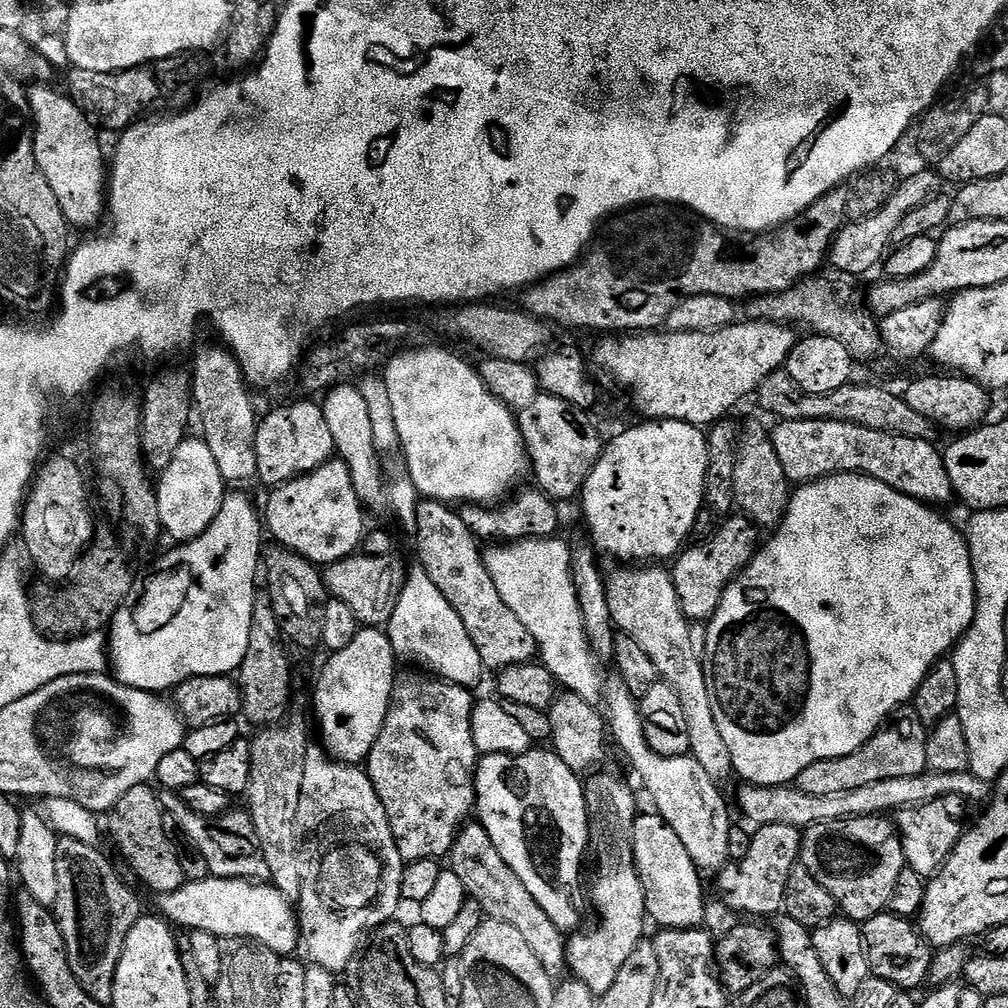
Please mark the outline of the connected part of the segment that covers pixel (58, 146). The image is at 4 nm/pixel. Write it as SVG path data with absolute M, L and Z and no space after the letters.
M36 82L27 89L38 170L50 182L50 190L54 190L54 198L58 198L58 206L69 225L76 228L99 225L106 212L106 152L100 149L97 125L78 110L67 91L59 92L52 86L48 82Z

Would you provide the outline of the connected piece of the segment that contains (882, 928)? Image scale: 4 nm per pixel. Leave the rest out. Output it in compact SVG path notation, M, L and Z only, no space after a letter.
M885 910L878 913L874 918L863 921L864 947L868 949L868 971L873 976L882 978L890 982L898 990L916 990L920 983L928 980L928 971L932 965L934 949L924 935L920 933L919 927L912 920L907 920L901 916L894 916Z

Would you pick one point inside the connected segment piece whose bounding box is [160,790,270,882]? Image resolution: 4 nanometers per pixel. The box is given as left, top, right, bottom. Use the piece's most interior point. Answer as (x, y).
(229, 843)

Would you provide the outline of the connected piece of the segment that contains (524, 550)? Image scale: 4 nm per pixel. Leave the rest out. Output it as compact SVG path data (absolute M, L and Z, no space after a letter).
M560 539L514 540L489 547L492 549L484 552L484 565L490 570L490 578L494 578L494 586L498 586L498 594L502 594L502 602L530 630L539 663L550 670L552 679L561 689L599 705L604 696L601 661L588 640L576 584L572 581L572 548Z

